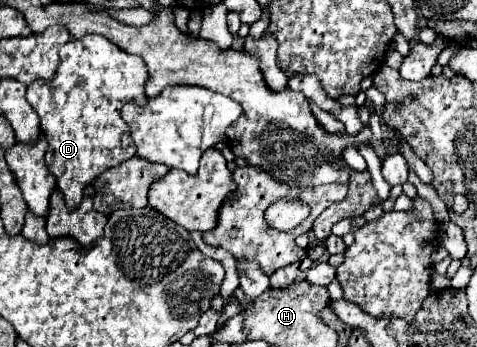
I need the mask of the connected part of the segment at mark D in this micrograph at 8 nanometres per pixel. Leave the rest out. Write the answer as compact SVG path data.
M88 34L82 40L70 40L60 48L60 66L54 80L34 80L26 90L26 100L40 116L40 130L48 140L46 162L50 172L56 176L56 184L64 194L64 200L70 208L76 208L82 200L82 190L104 170L132 158L136 148L122 146L122 134L128 132L126 122L120 118L120 108L124 102L134 102L144 106L144 82L148 78L144 60L134 54L126 54L116 44L106 40L100 34Z

